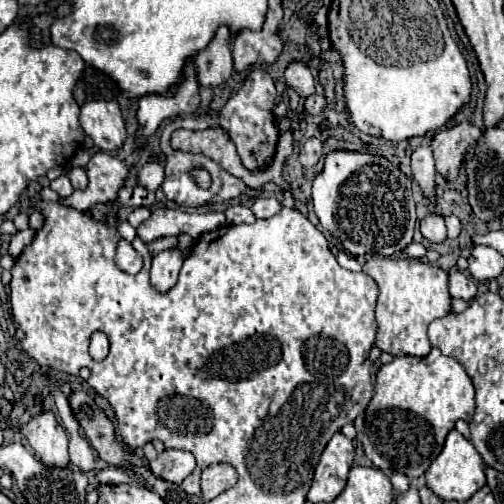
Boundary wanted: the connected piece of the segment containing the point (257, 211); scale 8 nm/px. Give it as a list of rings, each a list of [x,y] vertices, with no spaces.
[[[256,198],[254,204],[252,204],[252,212],[256,218],[270,218],[274,216],[278,210],[282,208],[282,204],[276,200],[276,198]]]

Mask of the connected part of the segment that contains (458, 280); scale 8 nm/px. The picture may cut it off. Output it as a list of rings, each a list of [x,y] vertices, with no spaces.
[[[454,270],[450,272],[450,296],[452,298],[462,298],[462,300],[472,300],[478,292],[476,280],[468,276],[466,272]]]

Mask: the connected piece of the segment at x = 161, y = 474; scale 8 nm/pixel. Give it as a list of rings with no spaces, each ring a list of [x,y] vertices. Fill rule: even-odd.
[[[168,448],[158,458],[150,460],[150,472],[162,480],[168,480],[172,484],[180,484],[190,472],[194,472],[196,460],[192,452]]]

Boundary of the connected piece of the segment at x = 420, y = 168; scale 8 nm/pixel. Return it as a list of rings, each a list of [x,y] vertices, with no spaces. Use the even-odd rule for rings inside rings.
[[[418,146],[412,152],[412,170],[414,178],[418,180],[424,196],[428,200],[434,198],[434,158],[432,158],[432,148],[430,146]]]

